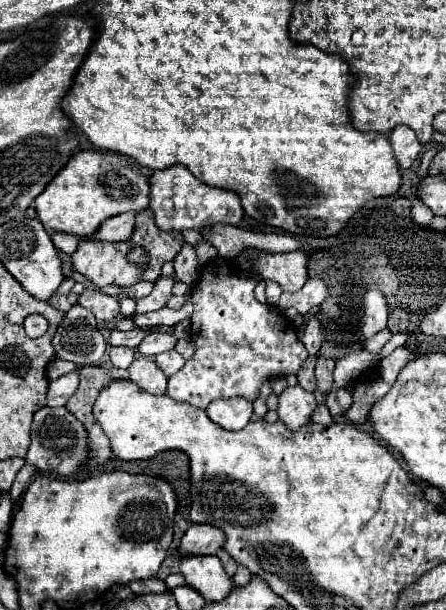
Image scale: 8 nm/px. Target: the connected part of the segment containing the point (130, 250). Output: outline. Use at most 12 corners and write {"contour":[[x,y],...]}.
{"contour":[[137,212],[125,242],[79,240],[73,268],[99,288],[155,282],[181,232]]}

